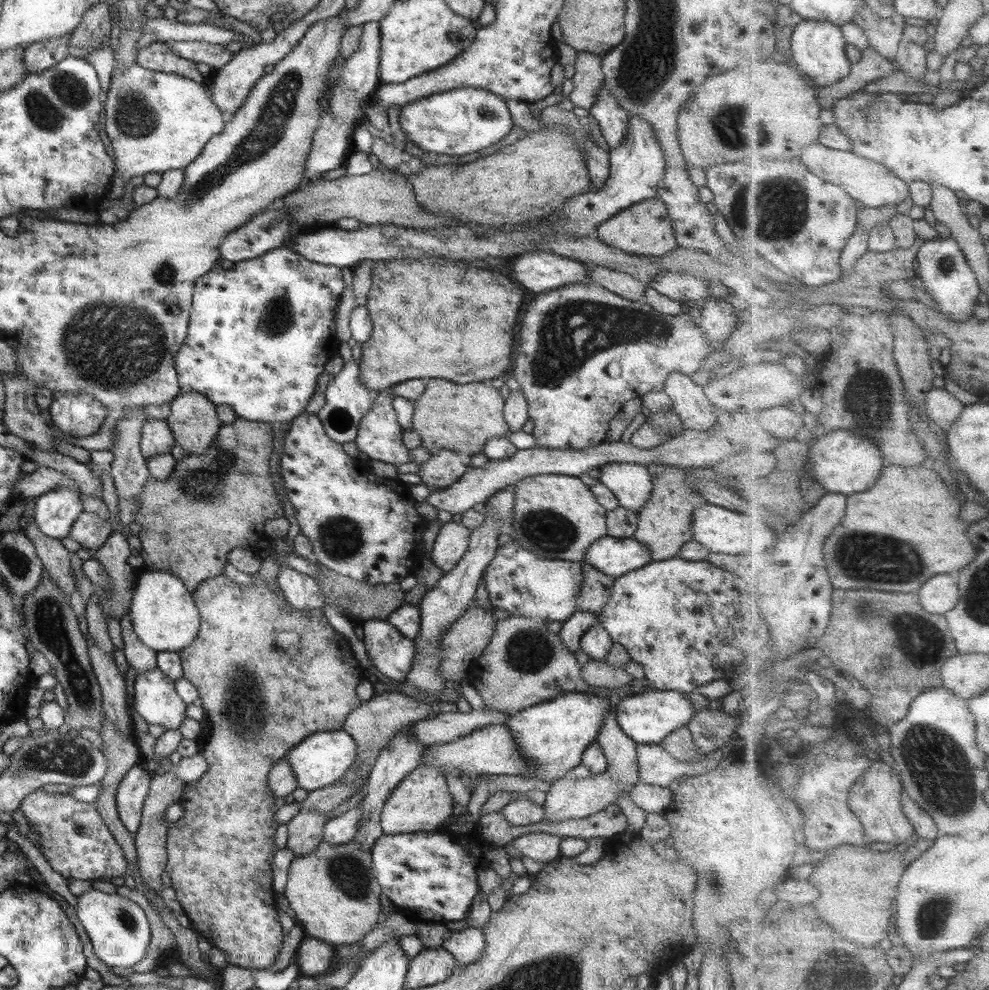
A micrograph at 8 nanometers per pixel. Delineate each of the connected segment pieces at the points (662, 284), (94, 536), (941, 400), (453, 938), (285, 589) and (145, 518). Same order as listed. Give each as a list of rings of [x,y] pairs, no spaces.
[[[669,271],[655,277],[650,286],[660,294],[683,303],[685,300],[701,302],[706,299],[709,296],[709,283],[707,279],[700,279],[684,272]]]
[[[82,511],[72,524],[69,536],[86,549],[96,551],[108,540],[112,532],[112,524],[108,519],[101,518],[96,513]]]
[[[945,387],[932,388],[926,400],[928,415],[936,419],[942,429],[950,432],[954,423],[964,414],[967,404],[964,404],[960,398],[956,398],[952,392],[948,392]]]
[[[468,927],[452,930],[442,947],[454,956],[458,965],[464,966],[474,964],[484,955],[484,944],[482,929]]]
[[[285,565],[279,566],[276,583],[286,600],[296,610],[316,610],[325,606],[325,596],[319,584],[312,576],[292,570]]]
[[[238,417],[234,422],[221,425],[213,443],[204,453],[195,456],[184,454],[168,478],[155,480],[150,476],[142,491],[136,495],[140,500],[140,511],[136,511],[133,520],[142,528],[137,536],[143,548],[140,551],[144,559],[143,569],[171,572],[184,582],[190,592],[194,592],[204,580],[224,574],[228,552],[234,548],[258,551],[260,542],[268,538],[264,524],[284,514],[271,478],[272,448],[274,434],[270,423]]]

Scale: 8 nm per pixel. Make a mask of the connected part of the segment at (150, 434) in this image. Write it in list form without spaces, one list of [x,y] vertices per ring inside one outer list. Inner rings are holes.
[[[148,417],[142,425],[140,450],[144,458],[171,452],[176,445],[176,439],[168,428],[166,419],[154,419]]]

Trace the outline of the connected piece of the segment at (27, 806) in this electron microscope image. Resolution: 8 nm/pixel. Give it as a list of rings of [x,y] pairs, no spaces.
[[[38,789],[22,800],[19,809],[24,813],[30,829],[38,834],[36,838],[40,840],[40,852],[53,870],[64,878],[96,881],[106,876],[125,876],[128,864],[124,852],[94,803],[82,802],[72,795]]]

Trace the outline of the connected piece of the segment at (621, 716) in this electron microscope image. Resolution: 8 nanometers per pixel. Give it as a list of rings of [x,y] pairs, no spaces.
[[[652,688],[650,692],[628,695],[618,700],[615,714],[620,729],[638,745],[661,745],[672,731],[686,726],[696,713],[688,696]]]

